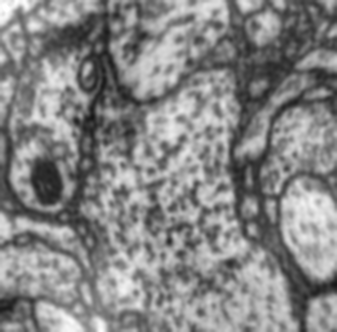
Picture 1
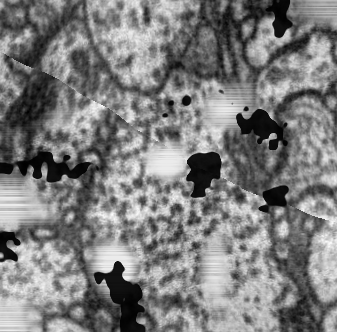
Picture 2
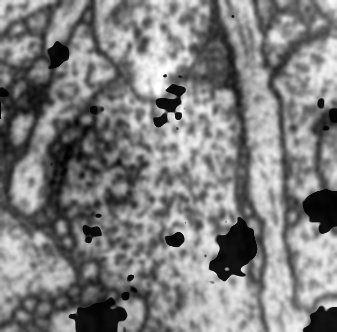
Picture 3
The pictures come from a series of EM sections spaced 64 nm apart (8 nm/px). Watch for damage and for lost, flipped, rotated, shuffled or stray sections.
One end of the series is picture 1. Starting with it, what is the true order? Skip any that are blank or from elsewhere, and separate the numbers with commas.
1, 2, 3

